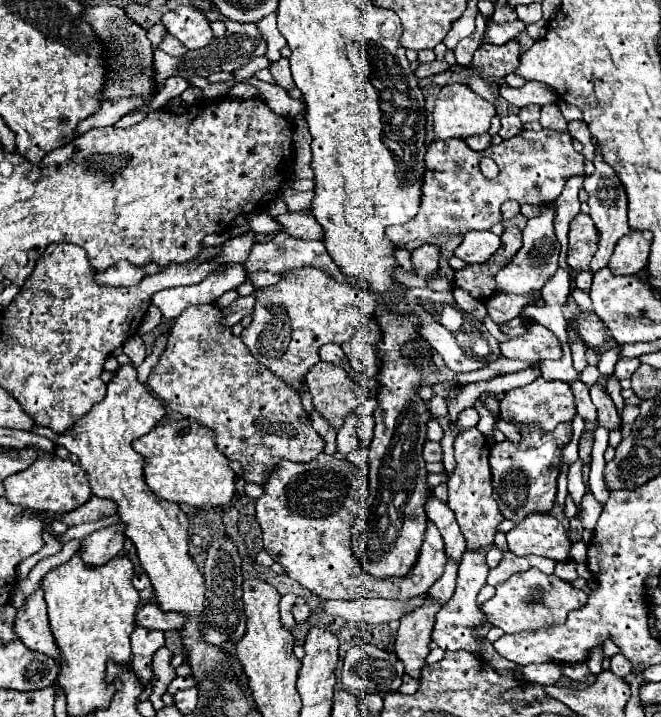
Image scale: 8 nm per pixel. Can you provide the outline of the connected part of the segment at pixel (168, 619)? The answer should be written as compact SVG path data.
M146 604L136 612L136 624L162 632L180 630L180 624L184 624L184 616L180 616L178 612L160 612L158 604Z

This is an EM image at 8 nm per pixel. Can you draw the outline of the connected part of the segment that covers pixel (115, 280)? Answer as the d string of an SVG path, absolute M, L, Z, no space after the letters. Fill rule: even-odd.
M120 262L104 272L96 272L94 280L102 286L134 286L146 276L146 274L154 274L161 270L161 267L155 263L146 264L142 268L130 264L130 262Z

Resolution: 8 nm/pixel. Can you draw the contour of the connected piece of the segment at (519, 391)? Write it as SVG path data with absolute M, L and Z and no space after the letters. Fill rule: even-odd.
M536 378L534 382L506 392L503 400L500 401L502 418L520 428L534 426L542 430L554 430L558 424L572 424L576 416L576 406L574 406L574 394L572 394L570 384L562 380L546 382L542 378Z

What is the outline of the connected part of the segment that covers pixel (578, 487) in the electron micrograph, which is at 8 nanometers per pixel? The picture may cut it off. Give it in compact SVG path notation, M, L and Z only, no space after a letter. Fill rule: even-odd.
M576 460L576 462L570 466L570 470L568 470L568 492L570 492L572 500L576 502L578 511L580 511L582 496L586 494L586 486L584 486L584 482L582 482L580 470L582 470L582 462L580 462L580 460Z

